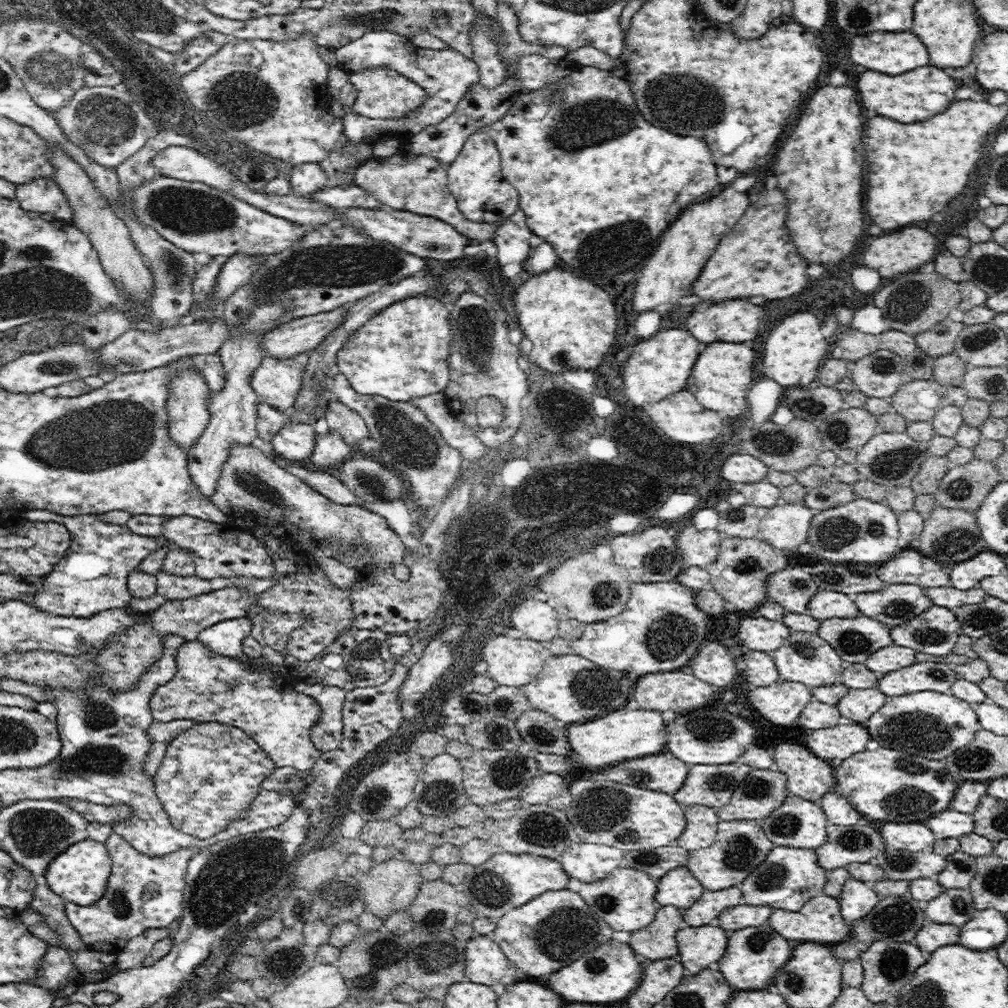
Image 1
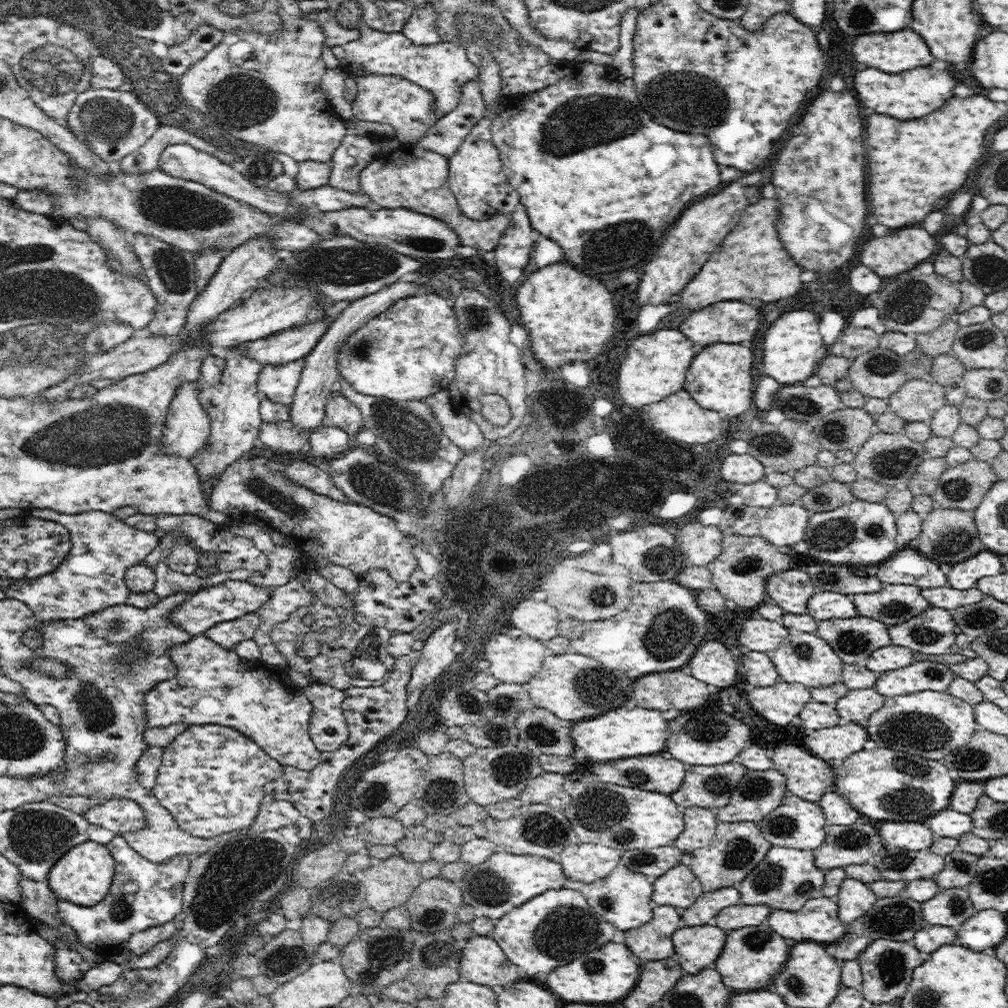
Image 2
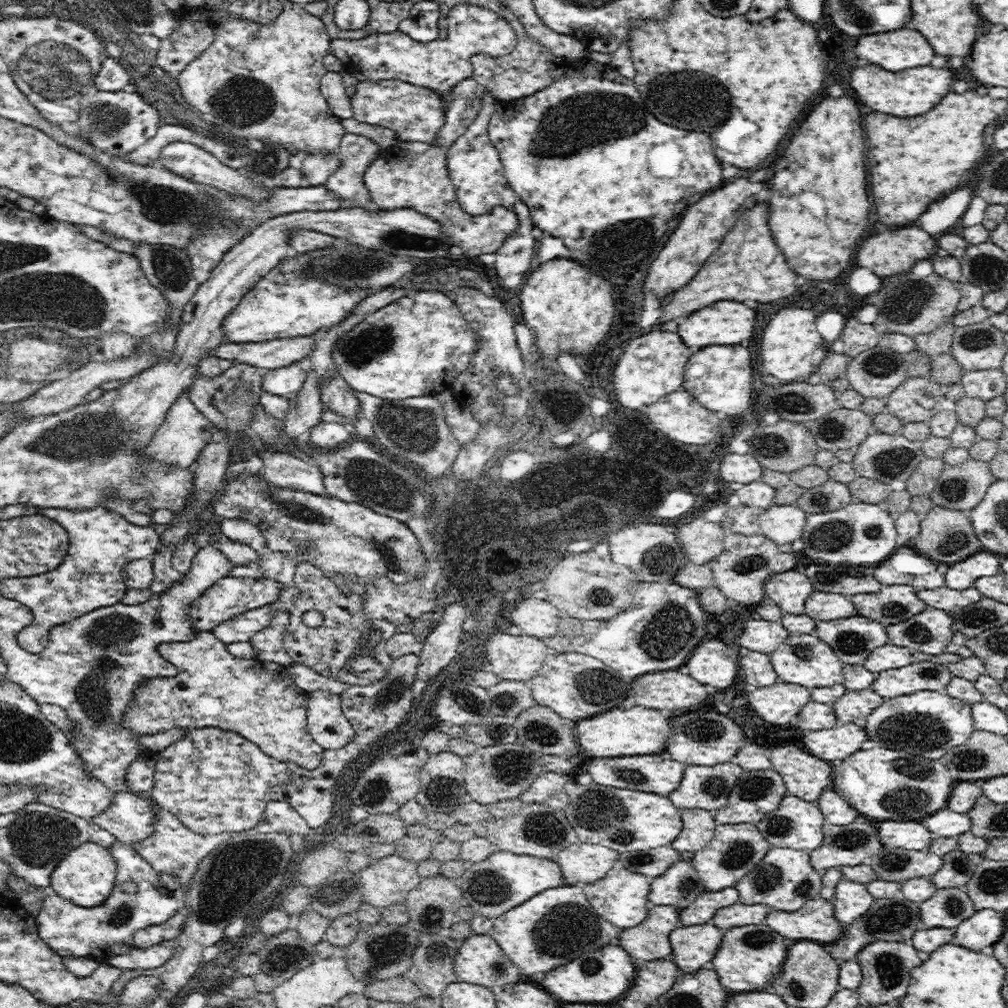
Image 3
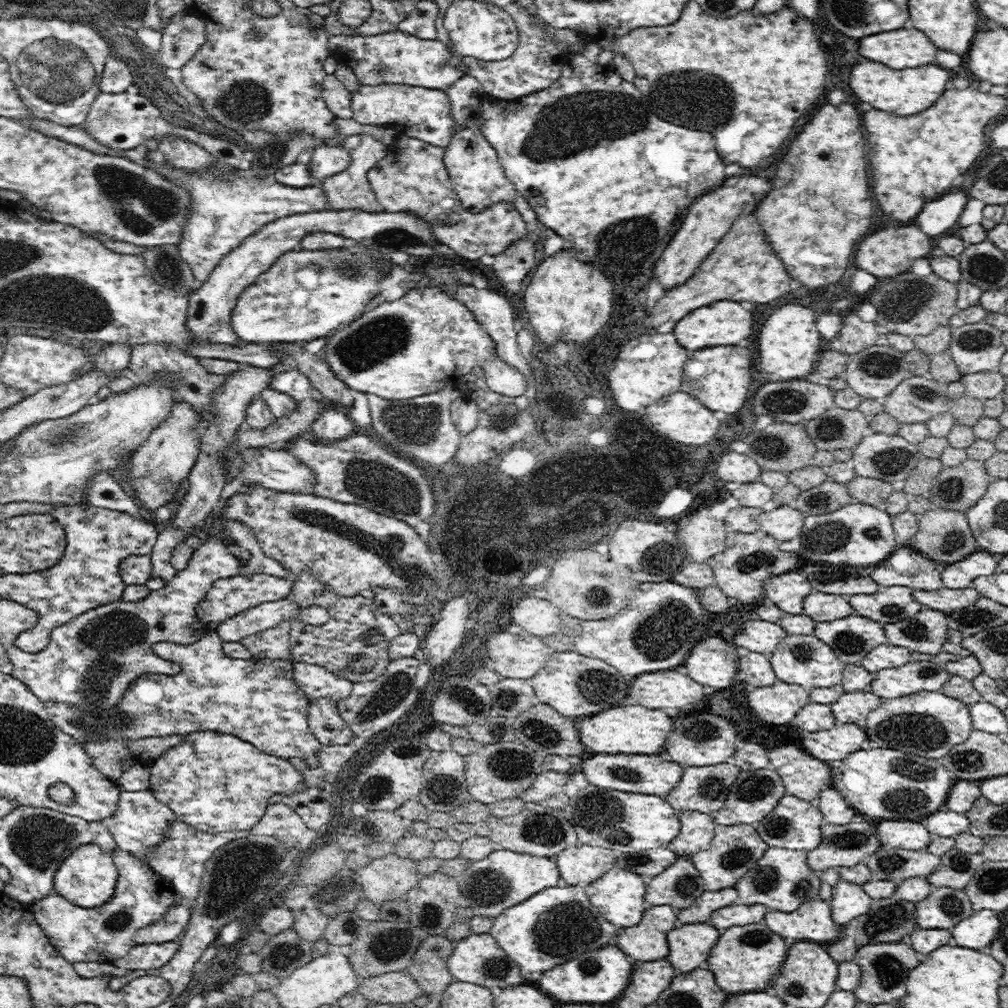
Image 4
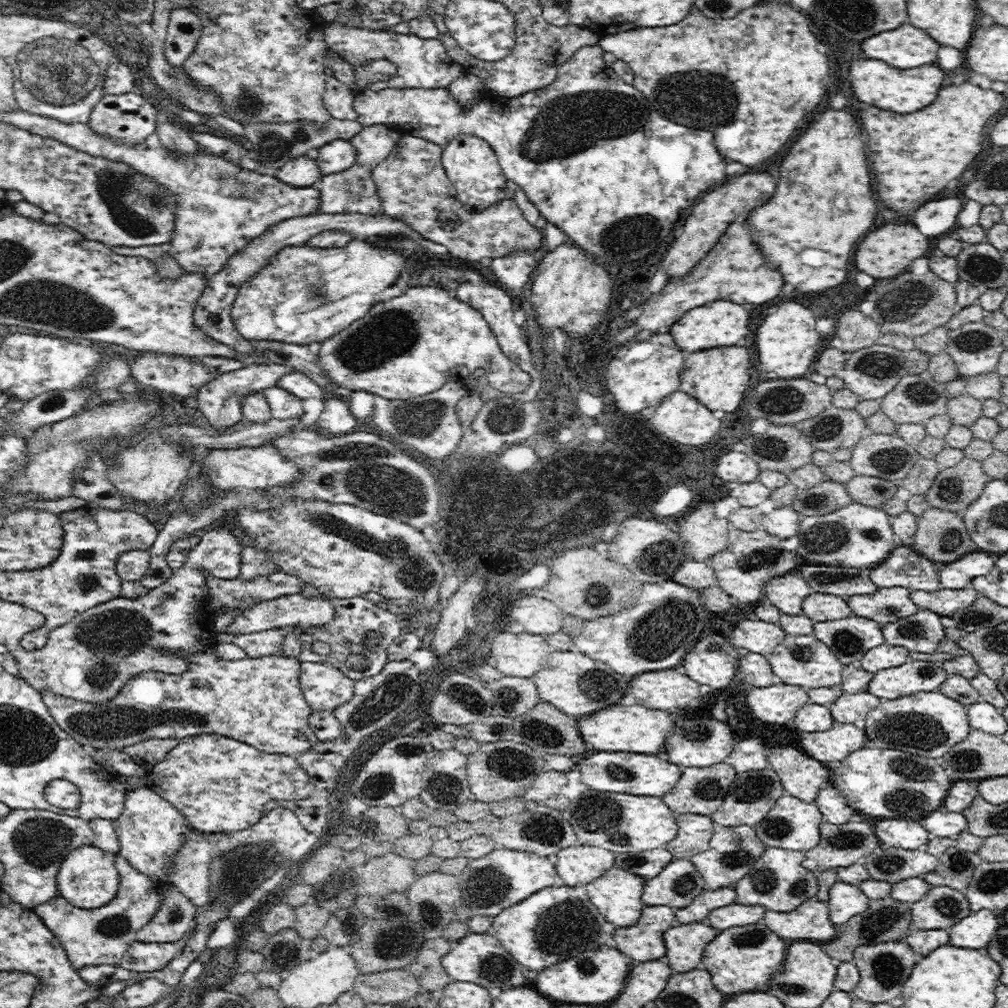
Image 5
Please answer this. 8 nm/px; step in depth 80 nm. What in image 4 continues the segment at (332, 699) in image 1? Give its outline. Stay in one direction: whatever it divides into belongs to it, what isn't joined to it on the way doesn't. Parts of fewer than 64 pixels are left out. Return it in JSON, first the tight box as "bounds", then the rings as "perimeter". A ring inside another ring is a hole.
{"bounds":[308,698,355,746],"perimeter":[[[318,698],[310,702],[308,726],[312,734],[326,746],[345,745],[355,734],[340,716],[336,700]]]}

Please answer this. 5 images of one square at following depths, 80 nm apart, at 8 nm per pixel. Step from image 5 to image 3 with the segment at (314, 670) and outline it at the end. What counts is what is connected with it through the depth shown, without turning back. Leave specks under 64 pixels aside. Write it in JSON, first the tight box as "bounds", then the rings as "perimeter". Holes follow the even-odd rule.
{"bounds":[288,662,349,695],"perimeter":[[[291,662],[288,665],[288,674],[297,686],[303,688],[307,693],[321,690],[322,692],[334,692],[339,695],[349,688],[344,681],[322,676],[312,668],[300,663]]]}

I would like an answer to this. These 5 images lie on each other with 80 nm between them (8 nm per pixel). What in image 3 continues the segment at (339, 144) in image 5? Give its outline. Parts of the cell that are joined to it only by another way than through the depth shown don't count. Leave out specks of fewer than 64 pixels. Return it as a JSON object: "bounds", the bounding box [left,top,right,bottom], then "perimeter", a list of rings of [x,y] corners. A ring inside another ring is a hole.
{"bounds":[300,152,340,187],"perimeter":[[[336,152],[318,153],[317,155],[308,154],[302,163],[300,173],[302,173],[302,187],[315,187],[324,185],[327,178],[336,172],[340,166],[340,159]]]}

